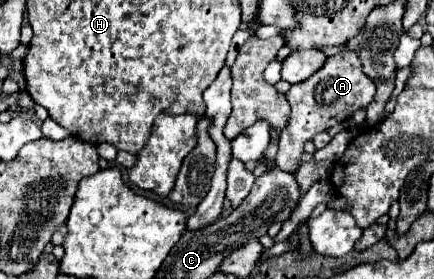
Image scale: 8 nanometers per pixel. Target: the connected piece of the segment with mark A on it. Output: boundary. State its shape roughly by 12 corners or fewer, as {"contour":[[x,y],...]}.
{"contour":[[357,53],[331,55],[285,95],[275,163],[293,173],[305,141],[375,97]]}

